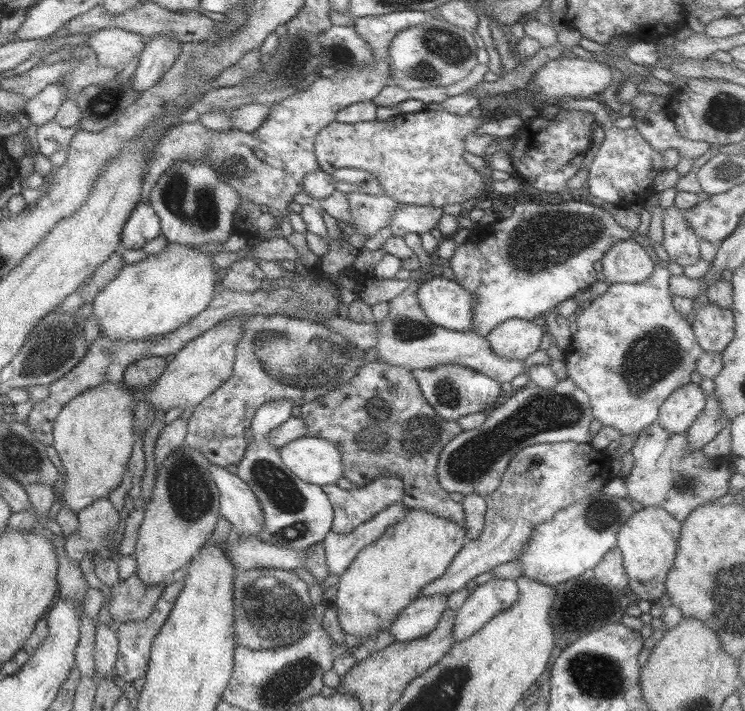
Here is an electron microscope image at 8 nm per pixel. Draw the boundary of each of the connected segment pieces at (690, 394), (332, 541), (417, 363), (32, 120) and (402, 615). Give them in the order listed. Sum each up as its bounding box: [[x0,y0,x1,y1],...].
[[656,384,707,434],[323,502,408,574],[373,280,524,383],[22,81,65,127],[386,594,449,642]]

